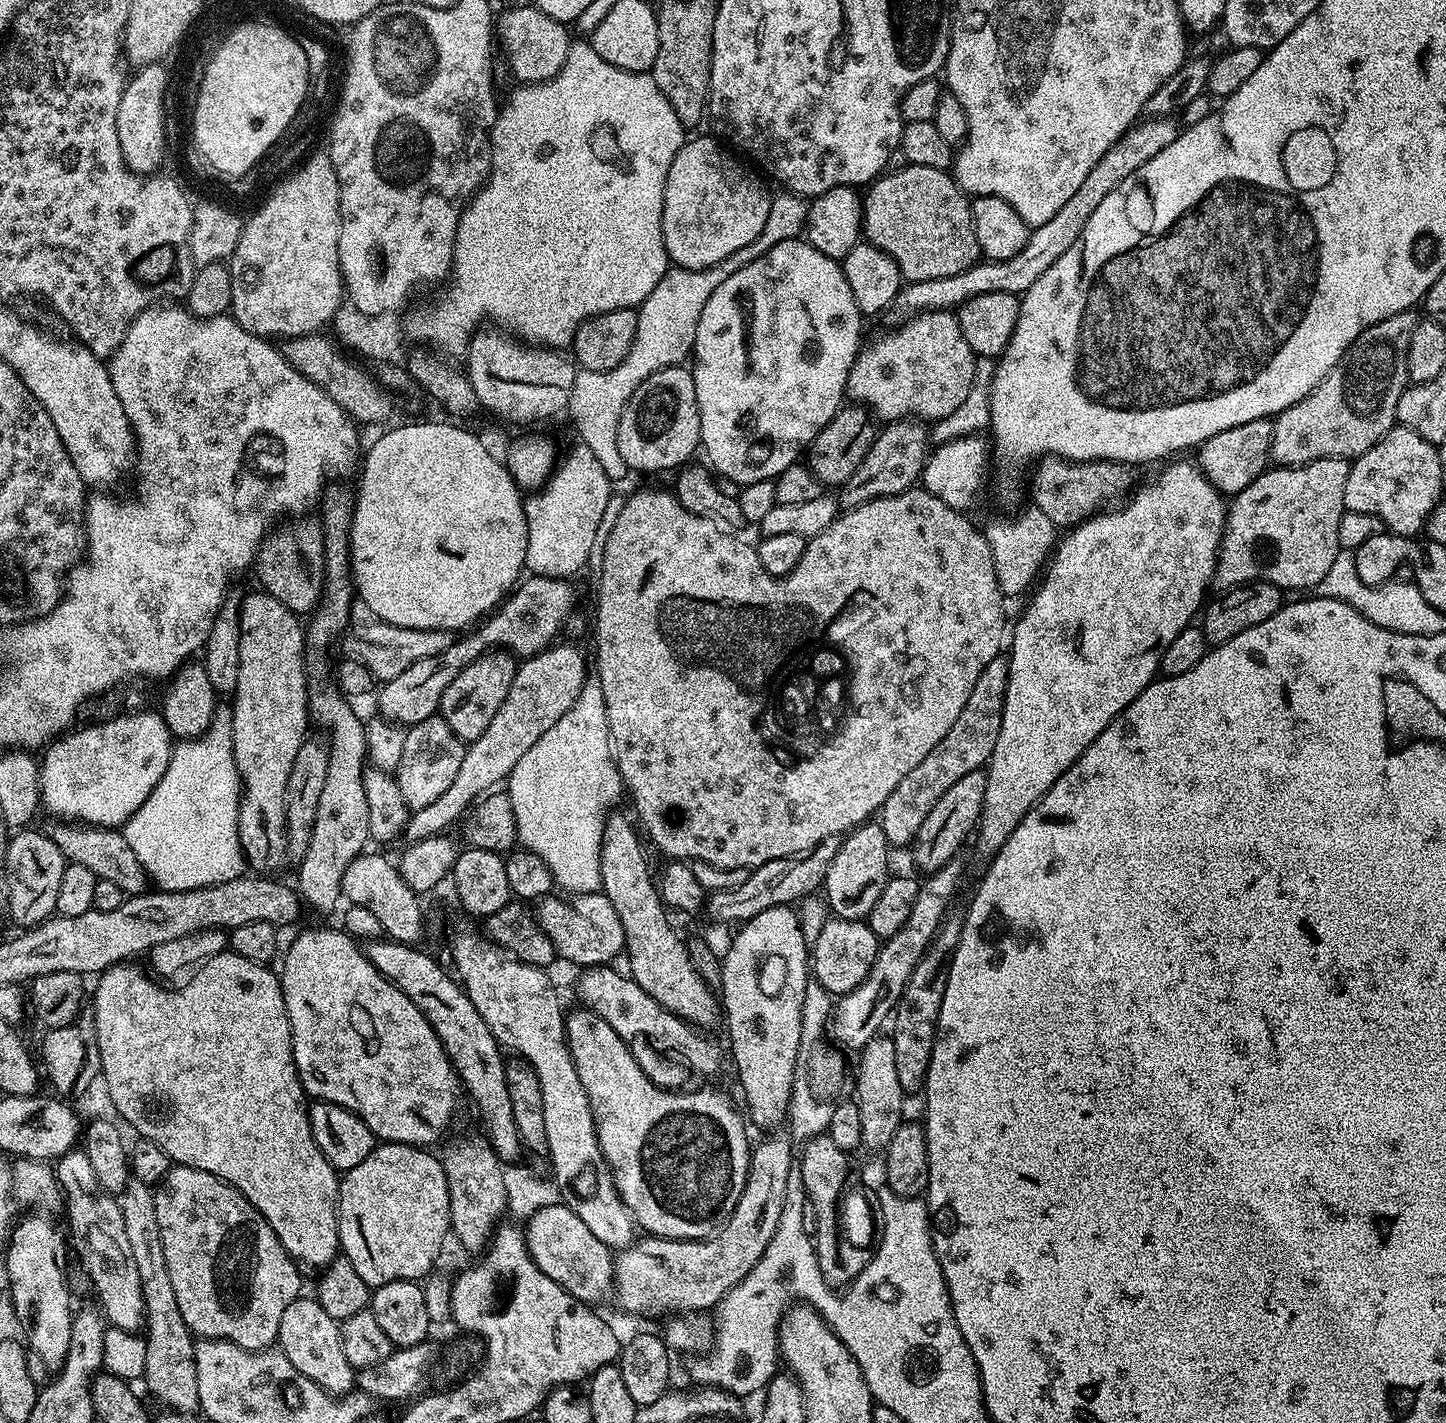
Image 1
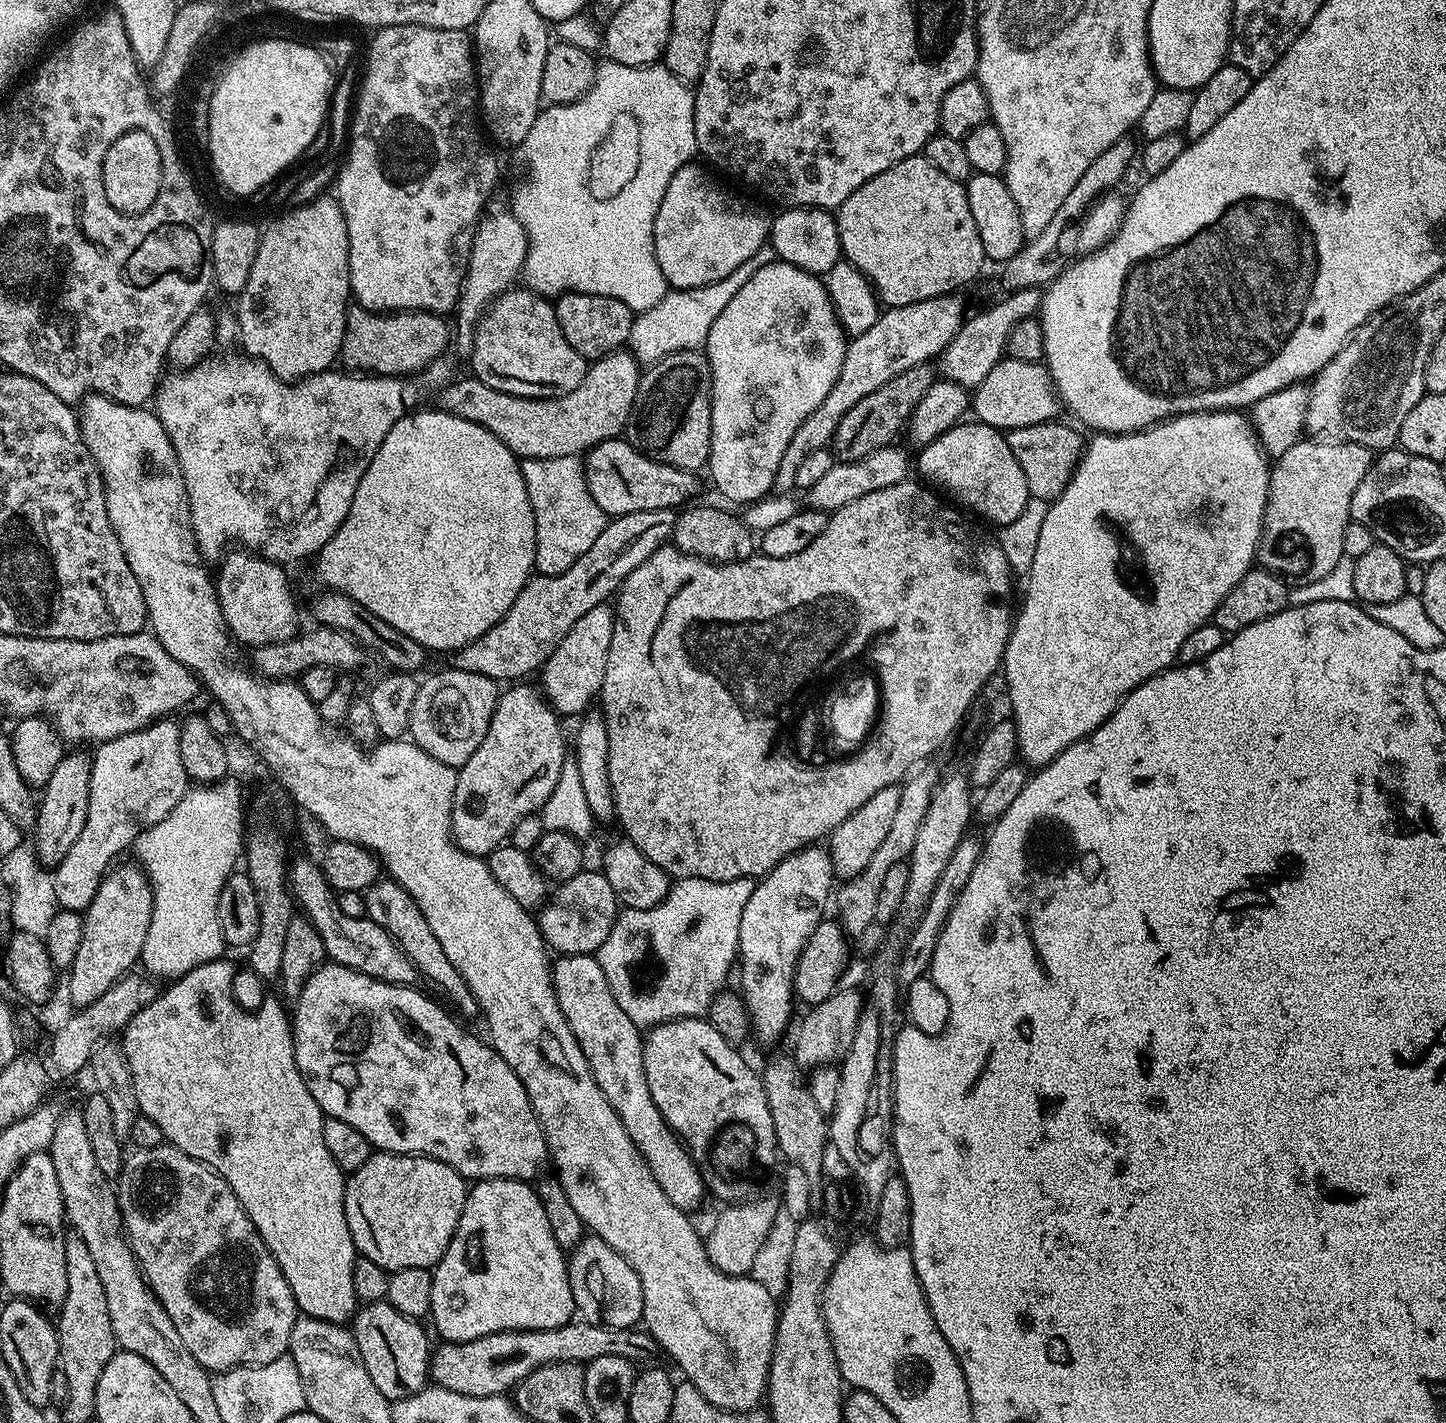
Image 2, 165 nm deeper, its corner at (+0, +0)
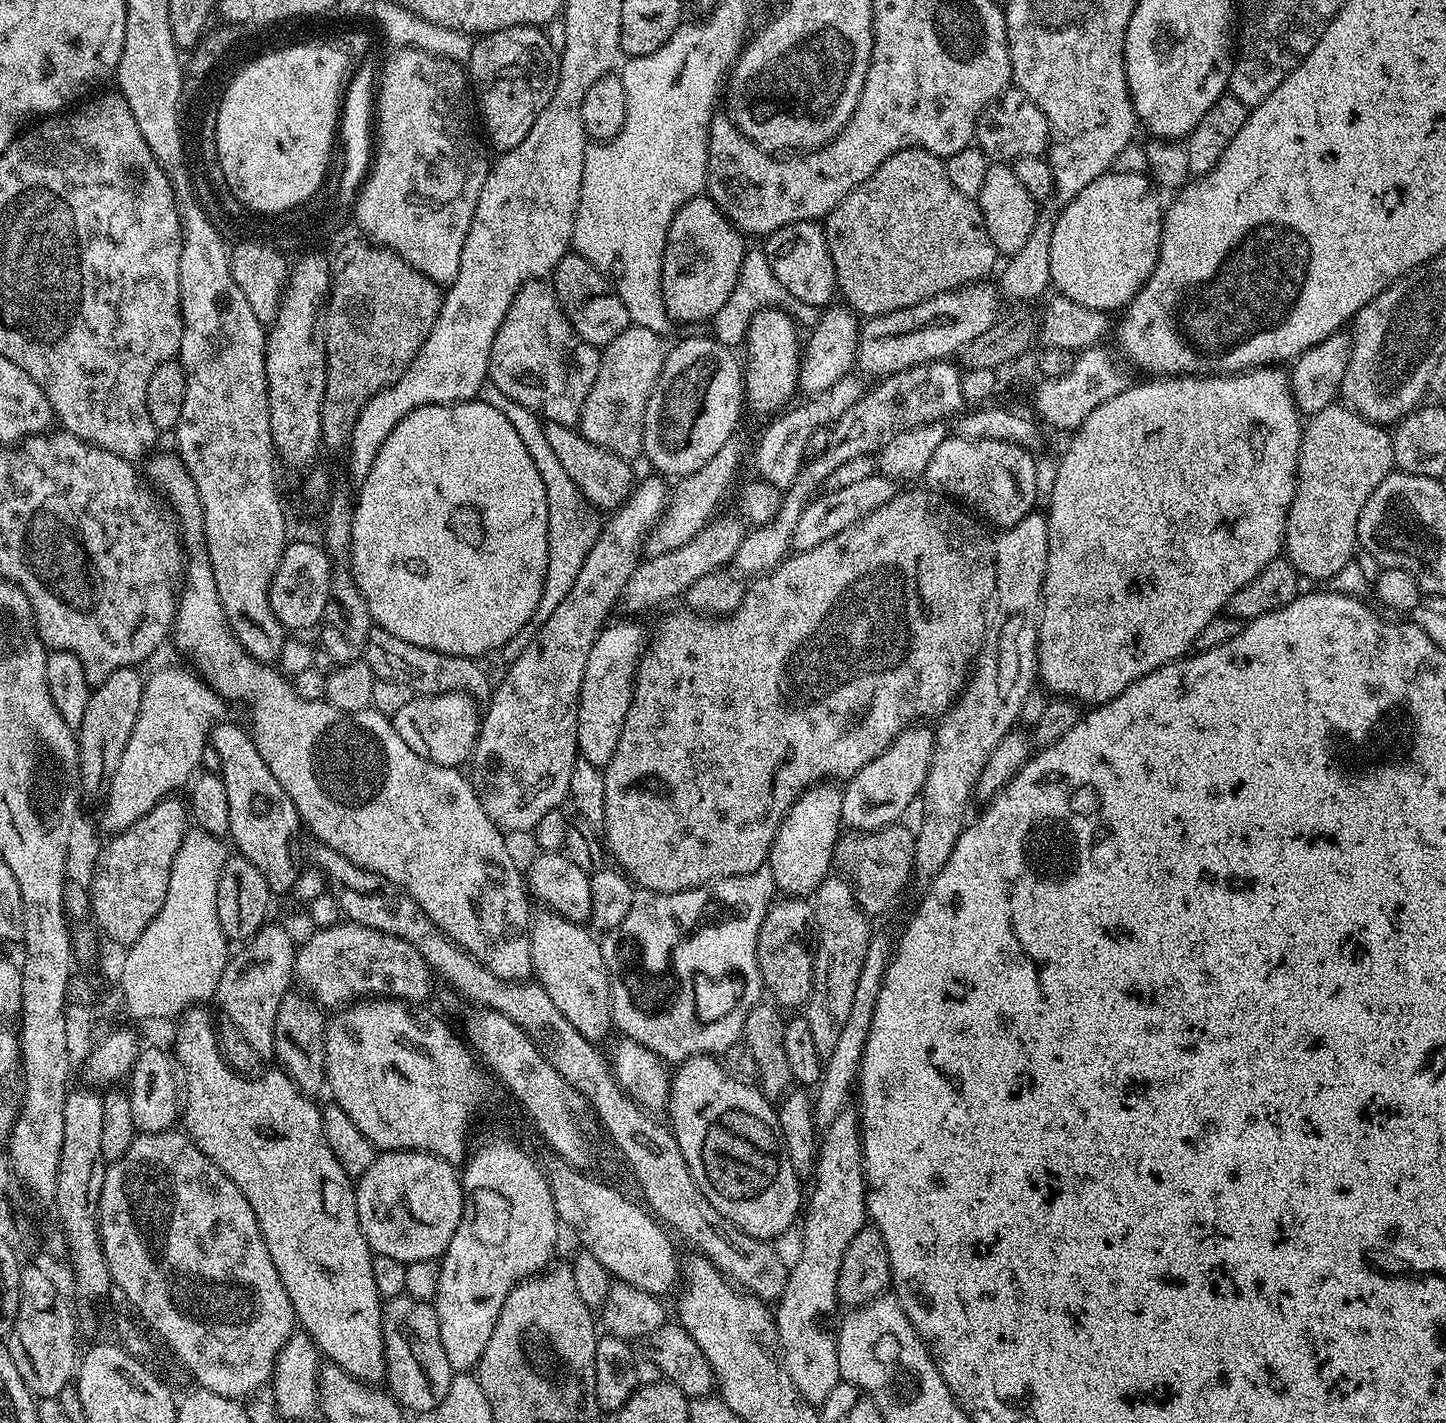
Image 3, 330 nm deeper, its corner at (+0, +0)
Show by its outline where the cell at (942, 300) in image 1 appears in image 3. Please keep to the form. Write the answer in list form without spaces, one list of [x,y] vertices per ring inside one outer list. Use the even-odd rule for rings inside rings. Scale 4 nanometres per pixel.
[[[856,374],[843,376],[838,382],[834,382],[834,386],[830,386],[830,390],[805,399],[805,404],[800,404],[797,408],[789,407],[775,418],[769,419],[772,421],[765,426],[764,433],[756,444],[756,468],[760,471],[757,472],[759,479],[781,490],[791,486],[806,462],[808,443],[812,435],[835,424],[836,419],[846,410],[850,410],[850,406],[854,406],[854,402],[858,402],[864,395],[866,388],[865,385],[860,385],[859,378],[861,379]]]

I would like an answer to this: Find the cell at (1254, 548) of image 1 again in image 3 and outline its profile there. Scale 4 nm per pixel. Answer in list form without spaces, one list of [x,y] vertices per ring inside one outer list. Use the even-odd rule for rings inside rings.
[[[1337,402],[1303,425],[1296,493],[1284,527],[1283,555],[1301,576],[1326,582],[1354,560],[1356,531],[1366,498],[1394,470],[1392,432]]]

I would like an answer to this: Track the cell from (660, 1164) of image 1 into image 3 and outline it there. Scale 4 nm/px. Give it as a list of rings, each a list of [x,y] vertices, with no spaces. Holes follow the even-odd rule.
[[[540,910],[537,916],[535,913],[531,917],[528,933],[535,979],[582,1038],[600,1042],[614,1028],[612,995],[601,941],[596,941],[584,924],[575,924],[547,910]]]

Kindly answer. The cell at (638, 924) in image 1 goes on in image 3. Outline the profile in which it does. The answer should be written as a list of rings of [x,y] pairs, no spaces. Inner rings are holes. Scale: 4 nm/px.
[[[624,618],[621,624],[609,623],[607,626],[600,629],[596,633],[596,641],[594,646],[590,646],[590,658],[586,662],[586,674],[582,674],[582,690],[580,691],[580,697],[578,698],[578,756],[579,759],[590,762],[591,764],[599,764],[601,766],[607,766],[610,762],[610,758],[614,758],[614,750],[618,750],[618,738],[622,734],[622,722],[626,722],[626,710],[630,710],[630,702],[632,701],[632,686],[636,683],[636,666],[640,662],[641,656],[646,651],[646,632],[644,636],[644,628],[640,624],[635,624],[635,619]]]

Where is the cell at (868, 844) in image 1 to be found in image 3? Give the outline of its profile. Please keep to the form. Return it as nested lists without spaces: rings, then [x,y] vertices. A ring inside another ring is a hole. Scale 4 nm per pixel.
[[[913,726],[898,733],[894,738],[894,742],[890,742],[890,746],[886,746],[886,750],[882,750],[882,754],[878,754],[878,758],[874,758],[874,762],[866,762],[866,766],[862,766],[862,770],[858,770],[853,776],[847,777],[846,783],[842,788],[844,793],[842,798],[843,823],[847,827],[849,824],[852,827],[849,829],[855,830],[857,833],[873,832],[879,828],[886,827],[888,824],[897,823],[901,819],[900,815],[915,800],[917,803],[918,797],[924,791],[926,774],[930,770],[932,751],[935,745],[936,738],[933,729],[928,726]]]

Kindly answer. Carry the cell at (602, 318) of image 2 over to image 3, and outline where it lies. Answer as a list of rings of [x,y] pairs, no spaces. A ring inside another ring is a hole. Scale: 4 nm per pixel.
[[[574,250],[560,259],[552,271],[550,283],[556,291],[560,309],[566,314],[570,326],[574,326],[578,338],[594,345],[597,350],[603,350],[607,344],[614,342],[614,338],[618,338],[618,334],[622,334],[622,330],[630,327],[628,311],[622,298],[613,289],[612,281]]]

